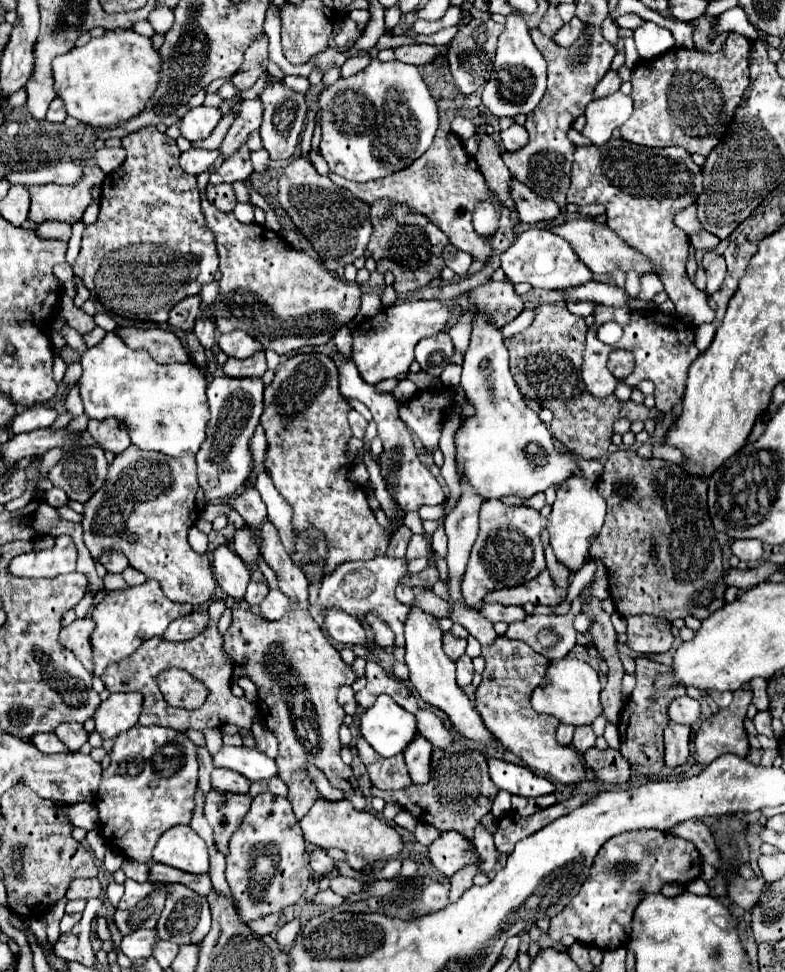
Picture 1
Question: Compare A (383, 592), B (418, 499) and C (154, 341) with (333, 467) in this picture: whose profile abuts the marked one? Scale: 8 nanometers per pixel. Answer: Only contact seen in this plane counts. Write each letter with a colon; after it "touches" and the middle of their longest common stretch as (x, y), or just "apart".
A: touches (355, 560)
B: touches (338, 376)
C: apart

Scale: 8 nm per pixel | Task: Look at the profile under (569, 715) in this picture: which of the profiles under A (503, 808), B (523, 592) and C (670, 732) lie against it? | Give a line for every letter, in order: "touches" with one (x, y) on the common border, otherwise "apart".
A: apart
B: apart
C: apart

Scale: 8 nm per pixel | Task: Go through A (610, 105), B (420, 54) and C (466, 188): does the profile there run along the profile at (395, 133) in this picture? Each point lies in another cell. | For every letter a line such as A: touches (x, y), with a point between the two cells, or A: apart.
A: apart
B: touches (406, 62)
C: touches (390, 173)

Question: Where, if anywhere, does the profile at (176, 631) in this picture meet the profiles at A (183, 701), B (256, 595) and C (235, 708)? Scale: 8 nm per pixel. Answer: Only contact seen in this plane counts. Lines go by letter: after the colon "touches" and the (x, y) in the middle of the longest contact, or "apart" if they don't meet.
A: apart
B: apart
C: touches (192, 637)

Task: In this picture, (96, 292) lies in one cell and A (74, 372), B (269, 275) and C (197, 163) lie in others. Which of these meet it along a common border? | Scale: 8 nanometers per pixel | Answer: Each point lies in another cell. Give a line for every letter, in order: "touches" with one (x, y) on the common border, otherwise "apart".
A: apart
B: touches (207, 223)
C: touches (182, 169)

